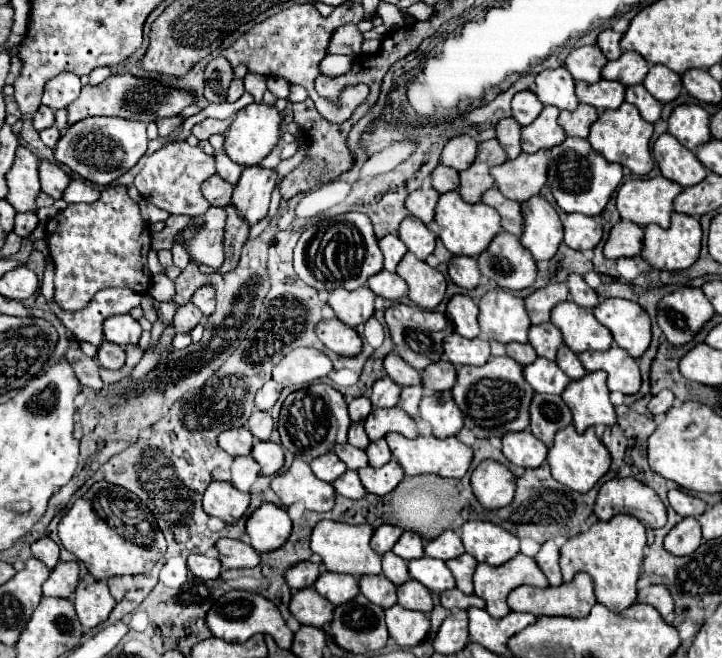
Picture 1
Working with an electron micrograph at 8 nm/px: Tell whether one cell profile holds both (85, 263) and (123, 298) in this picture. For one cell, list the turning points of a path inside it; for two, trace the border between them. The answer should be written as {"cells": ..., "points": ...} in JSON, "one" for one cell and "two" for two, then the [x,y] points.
{"cells":"two","points":[[50,261],[54,265],[54,300],[65,311],[75,312],[84,309],[99,291],[111,287],[132,289],[142,296]]}

